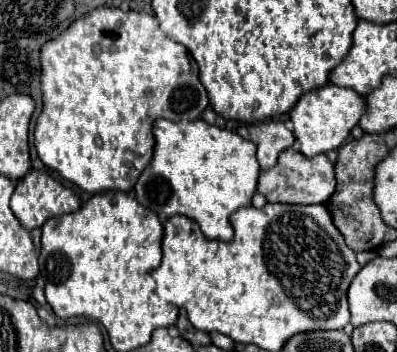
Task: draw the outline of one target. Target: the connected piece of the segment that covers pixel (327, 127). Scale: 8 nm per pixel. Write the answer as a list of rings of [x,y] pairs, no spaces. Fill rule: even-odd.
[[[329,84],[319,90],[307,92],[305,96],[301,96],[301,100],[291,110],[293,132],[297,136],[297,142],[301,144],[299,150],[307,158],[313,158],[317,154],[327,154],[331,150],[341,148],[341,144],[347,140],[347,136],[359,124],[365,112],[367,112],[365,98],[349,88],[339,88],[339,86]]]

